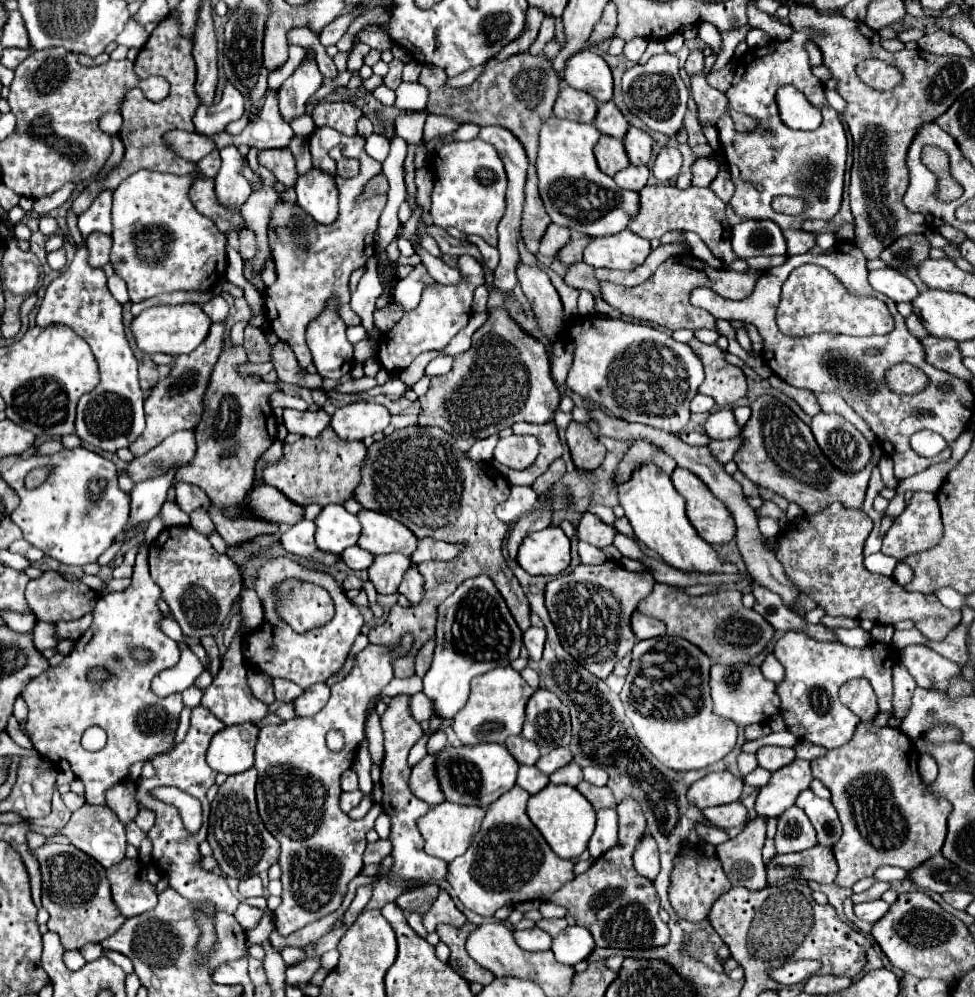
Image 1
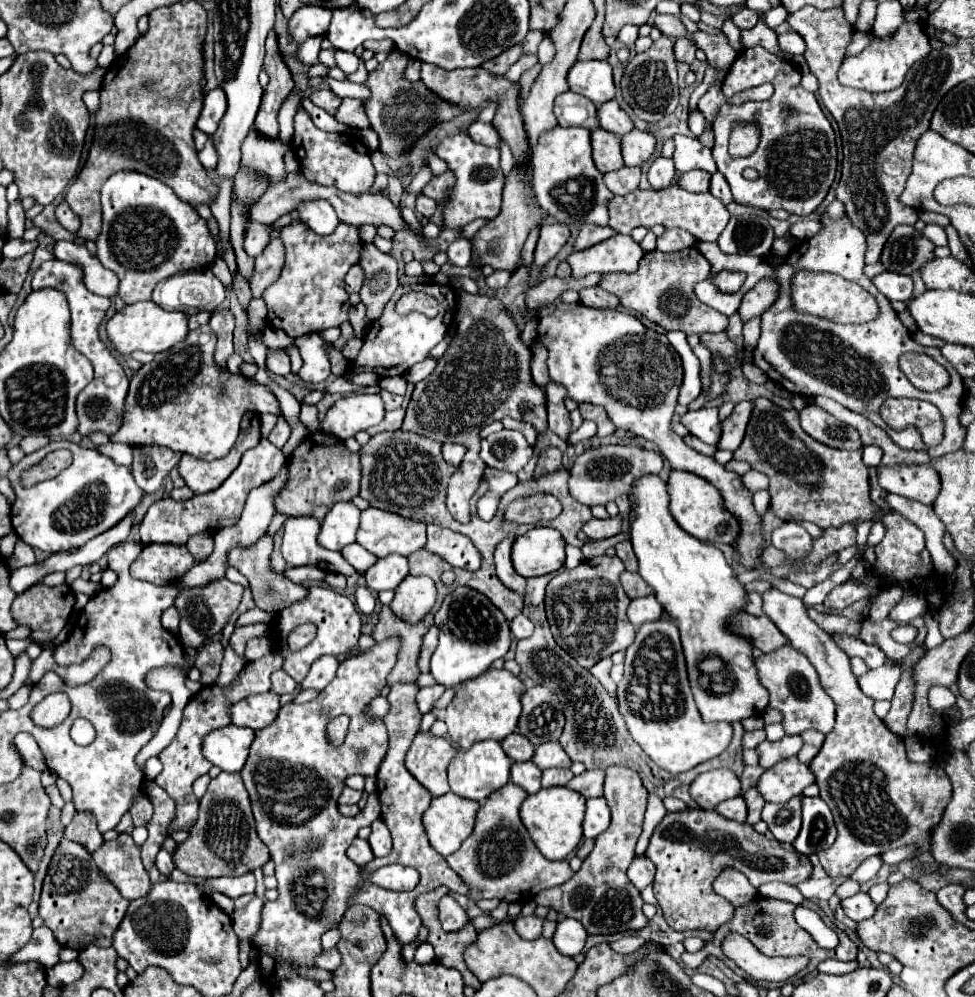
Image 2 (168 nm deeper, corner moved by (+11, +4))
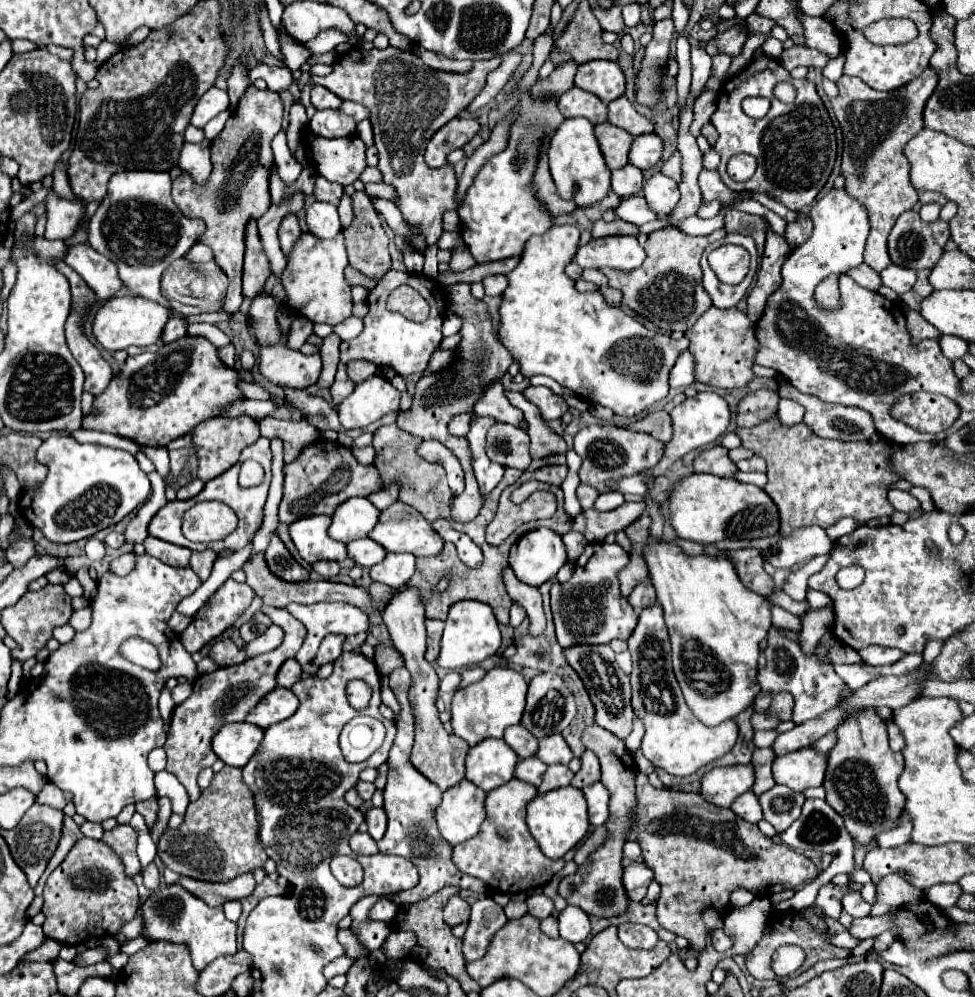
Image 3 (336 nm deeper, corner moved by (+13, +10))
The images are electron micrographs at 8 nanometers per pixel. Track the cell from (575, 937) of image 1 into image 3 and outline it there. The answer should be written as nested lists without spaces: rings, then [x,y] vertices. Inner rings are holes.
[[[567,905],[567,909],[561,911],[561,915],[559,915],[559,933],[563,939],[567,939],[571,943],[585,941],[591,933],[589,915],[581,907]]]

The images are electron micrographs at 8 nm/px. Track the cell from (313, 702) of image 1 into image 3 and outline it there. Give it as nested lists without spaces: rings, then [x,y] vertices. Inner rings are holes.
[[[339,633],[327,635],[321,641],[321,647],[319,647],[317,657],[313,659],[313,665],[325,665],[329,661],[335,661],[343,653],[343,643],[345,643],[345,635],[339,635]]]

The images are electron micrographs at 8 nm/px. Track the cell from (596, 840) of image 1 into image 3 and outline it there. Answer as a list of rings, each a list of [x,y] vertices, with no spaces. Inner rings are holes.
[[[601,781],[583,787],[587,805],[589,805],[589,821],[591,825],[603,825],[609,819],[609,791],[603,787]]]

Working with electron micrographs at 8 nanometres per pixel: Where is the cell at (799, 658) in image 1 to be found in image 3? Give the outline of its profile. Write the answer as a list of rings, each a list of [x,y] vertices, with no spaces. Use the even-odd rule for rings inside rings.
[[[775,625],[769,629],[765,659],[767,659],[767,665],[757,675],[759,685],[763,691],[771,691],[771,693],[789,691],[795,697],[793,721],[797,725],[809,719],[815,719],[823,715],[827,709],[835,707],[841,699],[841,691],[847,689],[847,685],[843,685],[843,679],[833,671],[833,665],[821,663],[815,655],[803,655],[799,643],[783,637],[781,629]]]

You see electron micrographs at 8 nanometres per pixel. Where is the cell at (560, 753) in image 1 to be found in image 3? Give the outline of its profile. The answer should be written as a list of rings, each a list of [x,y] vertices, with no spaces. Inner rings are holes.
[[[555,733],[555,735],[549,735],[549,737],[539,739],[537,757],[539,757],[543,763],[547,763],[547,765],[553,765],[553,763],[563,763],[563,765],[567,765],[567,763],[573,759],[573,753],[571,753],[569,745],[565,743],[563,735],[561,735],[561,733]]]

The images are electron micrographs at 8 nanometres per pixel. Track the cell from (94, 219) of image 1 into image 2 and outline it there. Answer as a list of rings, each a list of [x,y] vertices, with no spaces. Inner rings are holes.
[[[59,259],[45,261],[33,275],[33,291],[39,291],[39,289],[57,289],[67,297],[69,311],[71,311],[73,345],[95,367],[95,379],[77,395],[77,419],[79,419],[77,433],[81,437],[89,437],[91,433],[97,433],[97,431],[105,433],[107,437],[115,435],[123,425],[123,413],[125,413],[123,407],[125,407],[125,397],[129,391],[129,379],[127,379],[121,363],[99,339],[99,325],[101,325],[111,301],[107,297],[93,295],[83,283],[81,265],[71,263],[71,261],[59,261]]]

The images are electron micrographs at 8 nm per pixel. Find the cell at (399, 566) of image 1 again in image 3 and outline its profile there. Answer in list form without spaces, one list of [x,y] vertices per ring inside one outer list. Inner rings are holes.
[[[387,553],[387,557],[371,567],[371,579],[389,587],[405,585],[415,571],[415,557],[411,553]]]

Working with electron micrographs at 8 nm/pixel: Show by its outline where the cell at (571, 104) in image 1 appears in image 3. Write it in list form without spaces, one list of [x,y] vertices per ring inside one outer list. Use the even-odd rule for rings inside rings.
[[[571,87],[559,99],[559,111],[565,117],[585,117],[591,123],[605,123],[607,121],[607,103],[599,101],[593,93],[587,93],[579,87]]]

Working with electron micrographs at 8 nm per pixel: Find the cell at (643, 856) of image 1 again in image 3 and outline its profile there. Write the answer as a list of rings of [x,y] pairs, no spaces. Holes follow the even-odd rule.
[[[633,861],[623,869],[623,887],[629,901],[641,901],[651,881],[653,881],[653,871],[647,869],[645,863]]]

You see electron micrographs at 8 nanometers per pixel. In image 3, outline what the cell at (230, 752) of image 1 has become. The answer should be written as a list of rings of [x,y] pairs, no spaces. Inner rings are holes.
[[[229,723],[213,737],[213,751],[225,765],[245,767],[259,749],[261,739],[261,727],[251,723]]]

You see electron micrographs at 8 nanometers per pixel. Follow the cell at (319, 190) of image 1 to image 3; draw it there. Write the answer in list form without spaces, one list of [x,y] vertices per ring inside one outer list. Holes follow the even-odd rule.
[[[315,201],[307,209],[307,225],[309,225],[309,231],[315,237],[319,237],[319,239],[333,239],[341,231],[341,221],[339,221],[337,207],[331,205],[331,203]]]

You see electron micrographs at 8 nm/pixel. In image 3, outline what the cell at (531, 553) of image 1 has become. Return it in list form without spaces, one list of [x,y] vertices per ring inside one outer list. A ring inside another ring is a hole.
[[[541,527],[519,539],[509,553],[509,565],[519,581],[539,587],[553,579],[567,563],[567,551],[561,535]]]

